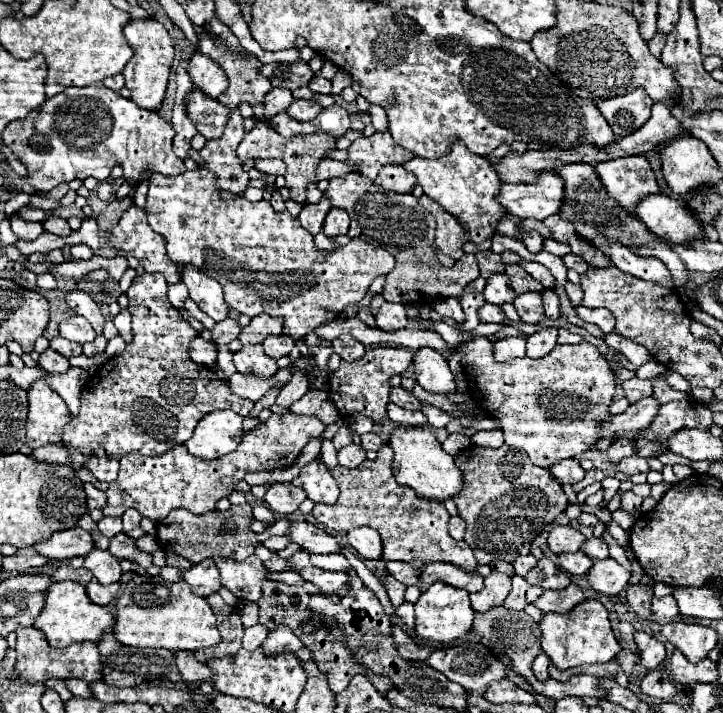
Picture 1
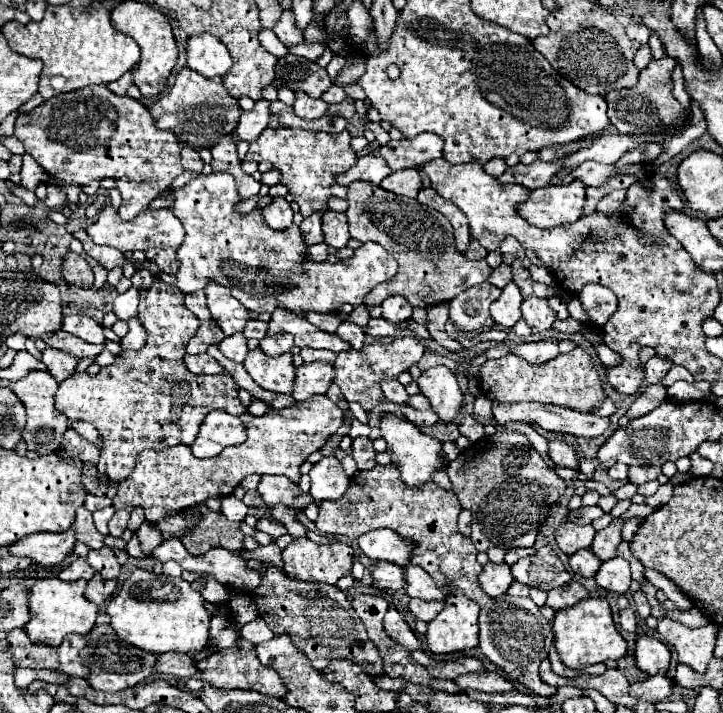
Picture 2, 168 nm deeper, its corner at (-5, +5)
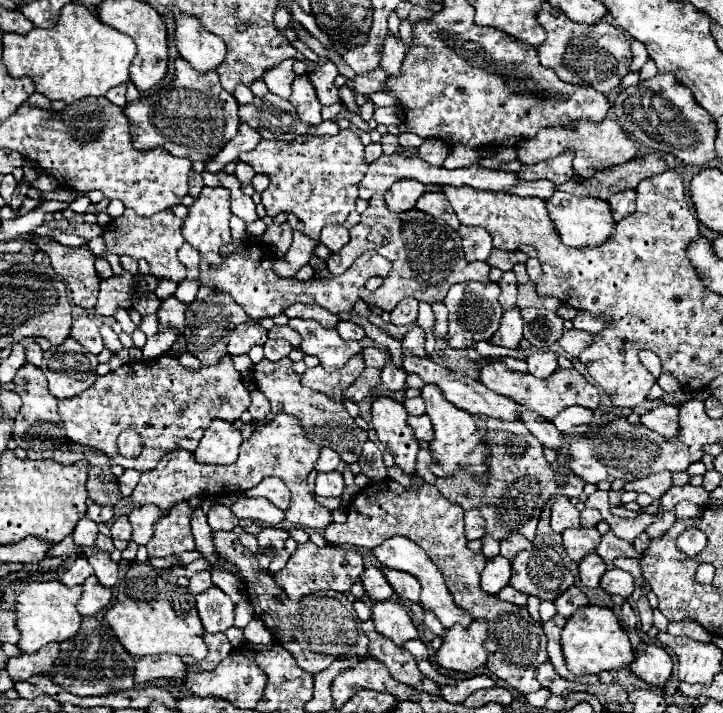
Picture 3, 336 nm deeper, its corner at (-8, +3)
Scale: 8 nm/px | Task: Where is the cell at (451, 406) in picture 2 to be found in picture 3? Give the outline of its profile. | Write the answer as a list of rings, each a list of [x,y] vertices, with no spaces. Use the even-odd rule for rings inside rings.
[[[426,383],[422,387],[422,397],[426,401],[426,413],[430,415],[432,425],[434,425],[434,439],[430,441],[430,449],[432,449],[434,457],[436,457],[436,461],[442,463],[442,467],[444,467],[444,471],[448,475],[452,475],[458,467],[466,467],[474,475],[484,477],[486,475],[486,461],[484,459],[488,455],[488,449],[484,447],[484,441],[478,435],[476,423],[470,417],[470,413],[454,407],[442,395],[442,391],[438,389],[438,385],[434,385],[434,383]]]

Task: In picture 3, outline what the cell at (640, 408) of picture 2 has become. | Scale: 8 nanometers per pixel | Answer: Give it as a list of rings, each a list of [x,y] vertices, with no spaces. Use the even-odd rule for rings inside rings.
[[[660,401],[654,409],[646,411],[640,417],[640,423],[654,429],[654,431],[658,431],[664,437],[674,439],[676,431],[678,431],[678,407]]]

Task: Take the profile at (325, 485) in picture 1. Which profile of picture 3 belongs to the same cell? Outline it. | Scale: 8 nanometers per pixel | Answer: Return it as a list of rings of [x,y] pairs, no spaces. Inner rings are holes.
[[[328,471],[328,473],[318,473],[316,477],[316,487],[314,493],[322,497],[342,497],[346,485],[344,477],[340,471]]]

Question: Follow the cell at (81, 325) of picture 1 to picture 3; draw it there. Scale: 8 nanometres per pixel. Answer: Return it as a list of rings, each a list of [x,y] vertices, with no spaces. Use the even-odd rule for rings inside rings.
[[[78,317],[72,323],[72,333],[70,333],[88,353],[98,355],[104,349],[102,337],[100,337],[100,329],[98,325],[90,319],[90,317]]]

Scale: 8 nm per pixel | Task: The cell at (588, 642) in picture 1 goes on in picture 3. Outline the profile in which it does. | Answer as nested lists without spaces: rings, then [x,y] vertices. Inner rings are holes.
[[[598,605],[580,607],[572,617],[568,617],[566,627],[562,629],[560,643],[564,649],[566,665],[574,675],[586,675],[586,673],[598,675],[600,671],[612,671],[630,665],[634,659],[628,635],[620,627],[618,617],[610,607],[598,607]]]

